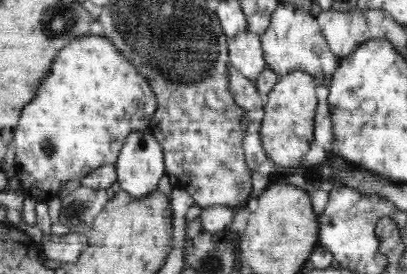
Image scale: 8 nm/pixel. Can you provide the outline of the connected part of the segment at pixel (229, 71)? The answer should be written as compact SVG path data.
M228 62L225 64L225 75L227 75L227 87L233 100L246 110L259 109L264 106L264 100L257 93L255 82L243 76L236 68Z

